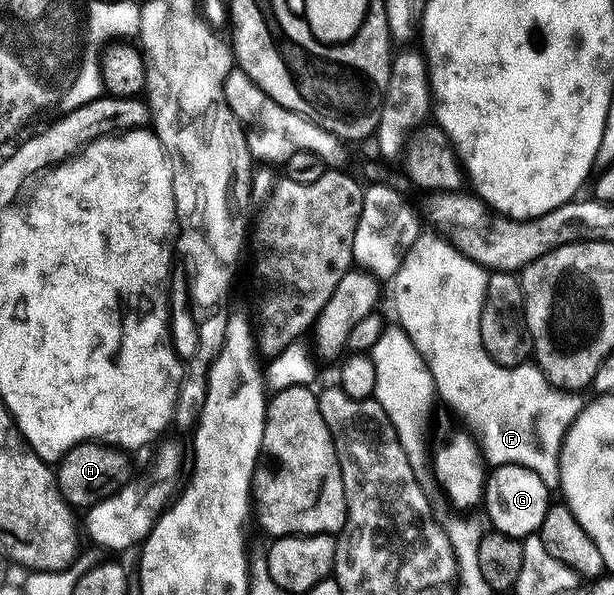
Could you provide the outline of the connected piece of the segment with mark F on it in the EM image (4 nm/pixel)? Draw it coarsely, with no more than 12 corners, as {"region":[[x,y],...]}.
{"region":[[421,231],[396,324],[490,466],[551,491],[582,394],[500,365],[489,273]]}

